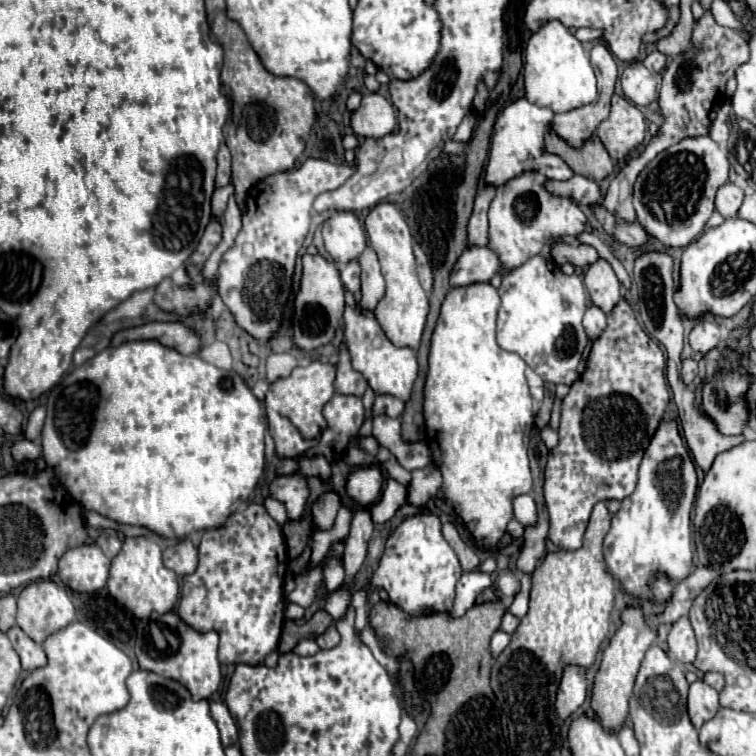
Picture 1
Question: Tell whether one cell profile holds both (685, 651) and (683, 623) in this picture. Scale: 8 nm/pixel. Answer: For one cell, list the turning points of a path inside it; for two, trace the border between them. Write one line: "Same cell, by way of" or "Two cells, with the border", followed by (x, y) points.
Same cell, by way of (683, 634)

